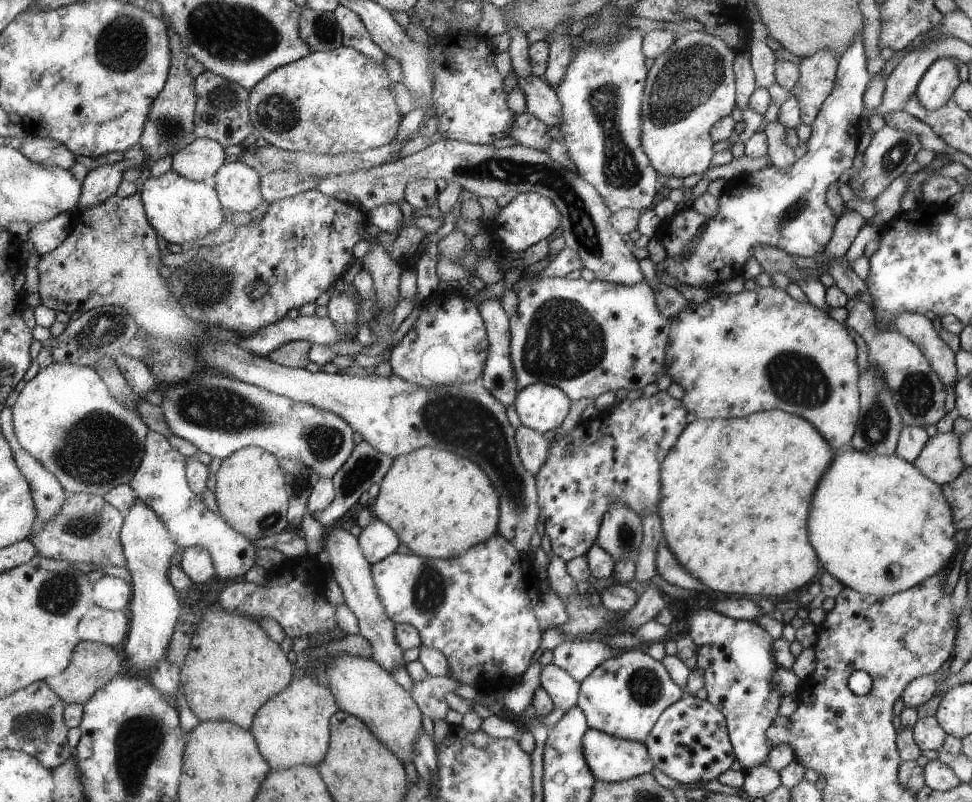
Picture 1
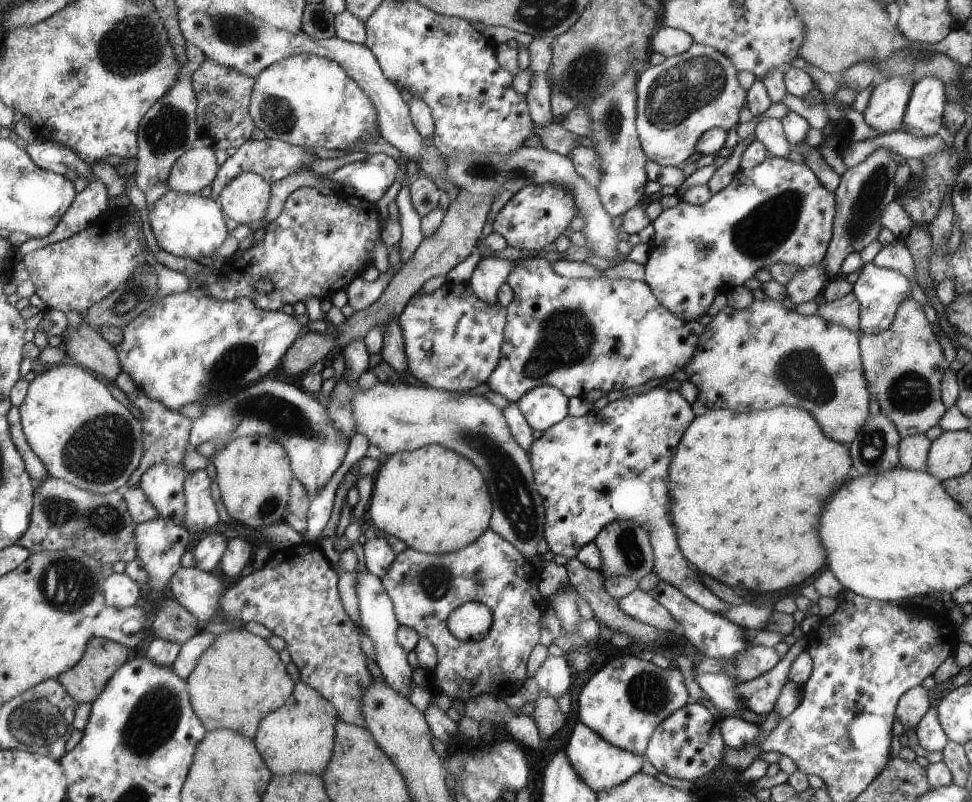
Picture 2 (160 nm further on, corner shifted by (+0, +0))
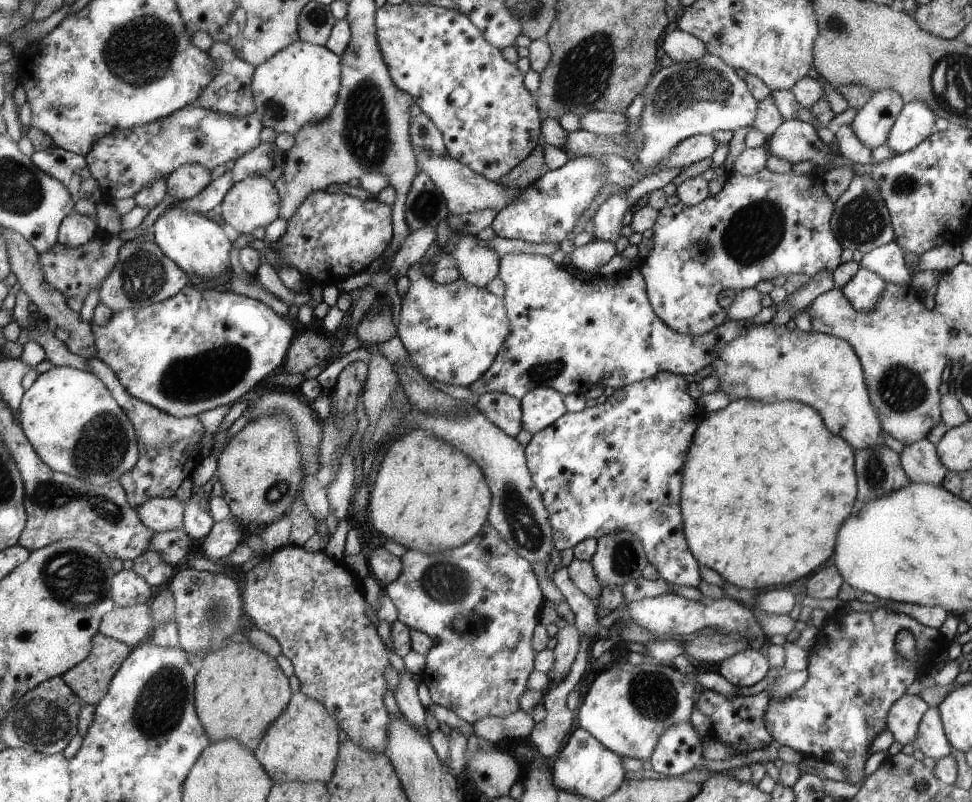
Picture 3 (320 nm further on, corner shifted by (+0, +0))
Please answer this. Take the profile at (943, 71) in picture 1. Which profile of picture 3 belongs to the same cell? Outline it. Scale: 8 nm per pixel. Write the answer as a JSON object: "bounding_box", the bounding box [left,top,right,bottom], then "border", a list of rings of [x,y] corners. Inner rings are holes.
{"bounding_box":[884,101,935,154],"border":[[[923,101],[904,104],[884,144],[893,154],[904,153],[934,132],[935,120],[932,110]]]}

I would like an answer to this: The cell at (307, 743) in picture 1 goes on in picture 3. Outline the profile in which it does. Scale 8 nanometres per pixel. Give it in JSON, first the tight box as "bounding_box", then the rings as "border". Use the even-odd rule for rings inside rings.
{"bounding_box":[257,690,339,782],"border":[[[300,690],[292,696],[287,710],[272,724],[265,740],[257,748],[257,758],[277,782],[301,781],[329,782],[339,750],[339,724],[328,708],[317,699]]]}

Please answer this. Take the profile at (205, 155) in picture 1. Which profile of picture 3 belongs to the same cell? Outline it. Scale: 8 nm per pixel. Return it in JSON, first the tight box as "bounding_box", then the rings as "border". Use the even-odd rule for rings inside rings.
{"bounding_box":[166,163,214,201],"border":[[[187,163],[180,166],[166,178],[168,194],[184,201],[200,195],[214,180],[211,171],[199,163]]]}

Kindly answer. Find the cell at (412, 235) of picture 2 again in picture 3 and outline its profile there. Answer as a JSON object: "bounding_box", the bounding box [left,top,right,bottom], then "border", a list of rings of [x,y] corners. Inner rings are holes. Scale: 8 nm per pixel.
{"bounding_box":[396,262,510,386],"border":[[[419,262],[408,268],[406,277],[409,287],[401,302],[396,334],[420,374],[453,386],[467,386],[480,378],[510,331],[503,297],[461,278],[451,284],[437,284],[425,277]]]}

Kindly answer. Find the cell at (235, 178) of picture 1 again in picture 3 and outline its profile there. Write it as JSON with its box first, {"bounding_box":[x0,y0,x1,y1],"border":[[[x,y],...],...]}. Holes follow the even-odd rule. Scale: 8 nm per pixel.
{"bounding_box":[220,175,282,233],"border":[[[249,175],[233,185],[220,205],[227,224],[239,233],[249,233],[280,218],[282,200],[275,183]]]}

